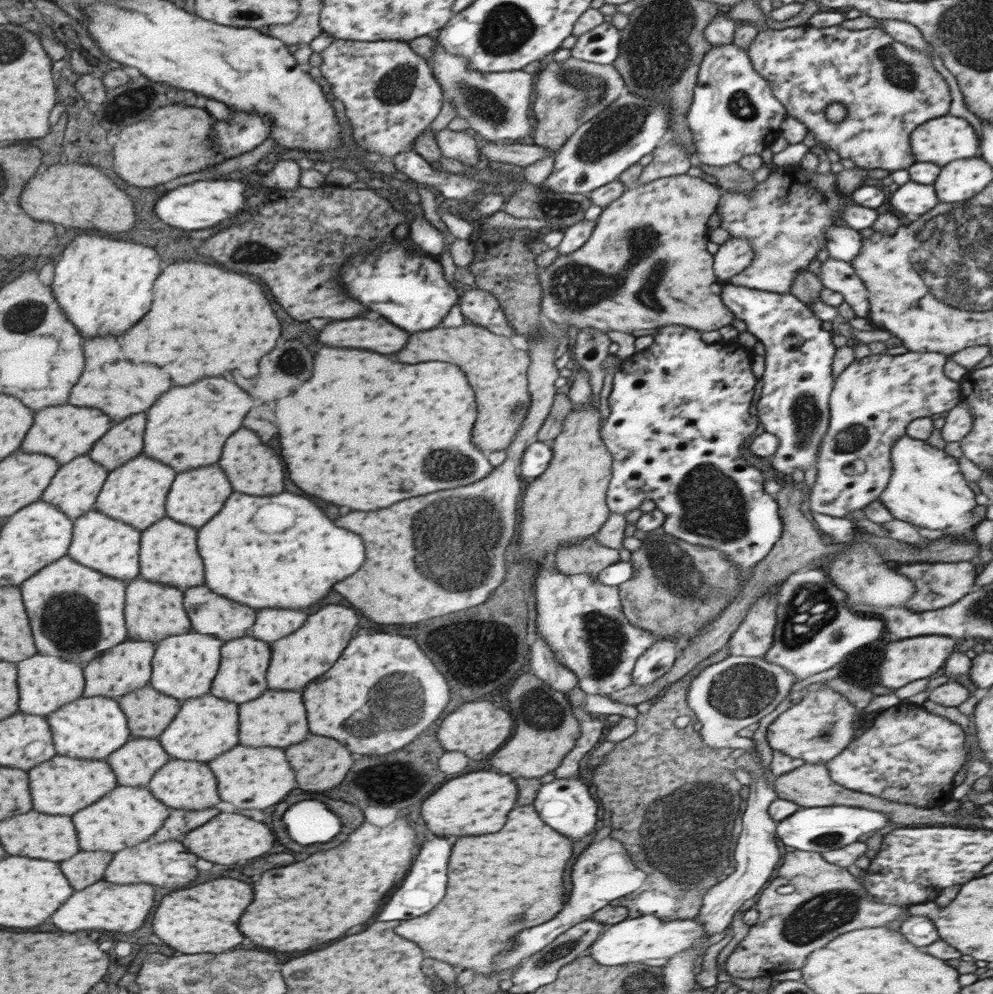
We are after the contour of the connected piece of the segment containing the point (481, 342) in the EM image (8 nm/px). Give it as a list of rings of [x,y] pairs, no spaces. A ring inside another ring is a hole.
[[[472,324],[412,334],[404,350],[396,352],[394,358],[396,362],[404,364],[442,360],[460,366],[468,376],[468,382],[474,388],[478,402],[478,420],[474,424],[472,442],[480,450],[486,450],[486,454],[507,451],[510,448],[512,439],[522,428],[522,422],[526,420],[531,405],[527,377],[531,364],[529,351],[515,348],[510,337],[498,336],[486,327]]]

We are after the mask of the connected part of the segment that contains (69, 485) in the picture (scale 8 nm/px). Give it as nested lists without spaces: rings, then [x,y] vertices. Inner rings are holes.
[[[88,453],[67,465],[60,465],[59,469],[60,474],[55,474],[56,482],[47,486],[48,494],[44,494],[41,500],[54,503],[74,521],[94,508],[108,470]]]

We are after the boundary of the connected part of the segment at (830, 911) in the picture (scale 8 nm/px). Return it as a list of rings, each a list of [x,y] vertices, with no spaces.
[[[795,849],[793,852],[786,853],[782,866],[778,867],[774,876],[776,878],[770,880],[768,888],[764,888],[761,898],[758,898],[758,903],[755,905],[759,912],[756,924],[750,928],[744,940],[725,961],[725,970],[732,977],[758,978],[758,976],[772,976],[790,969],[801,970],[811,952],[824,948],[838,934],[858,930],[858,928],[886,926],[907,912],[907,909],[901,906],[876,900],[871,892],[866,891],[863,882],[859,882],[852,876],[847,868],[828,863],[819,852]]]

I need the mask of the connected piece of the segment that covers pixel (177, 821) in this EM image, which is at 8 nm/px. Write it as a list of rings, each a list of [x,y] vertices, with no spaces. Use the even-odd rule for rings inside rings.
[[[216,807],[204,810],[170,810],[170,816],[164,821],[160,830],[153,834],[155,842],[166,842],[167,840],[179,840],[183,842],[183,836],[192,829],[198,828],[218,816],[220,812]]]

